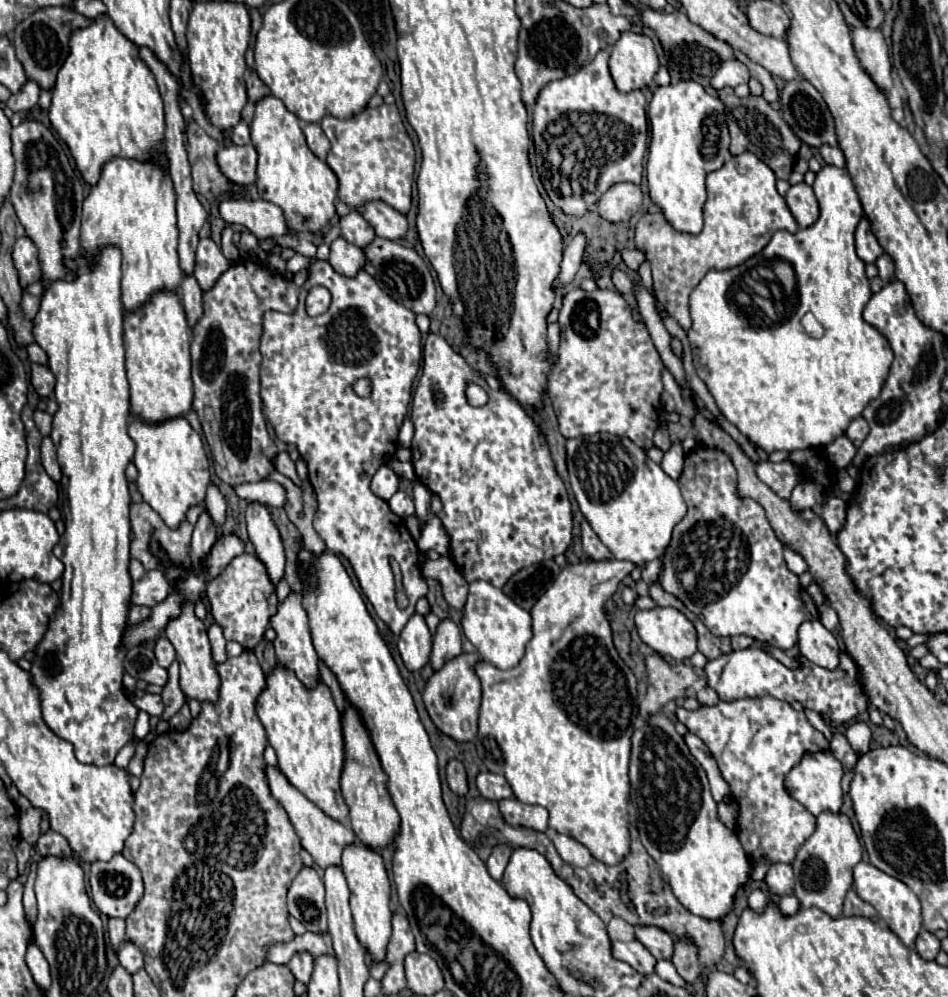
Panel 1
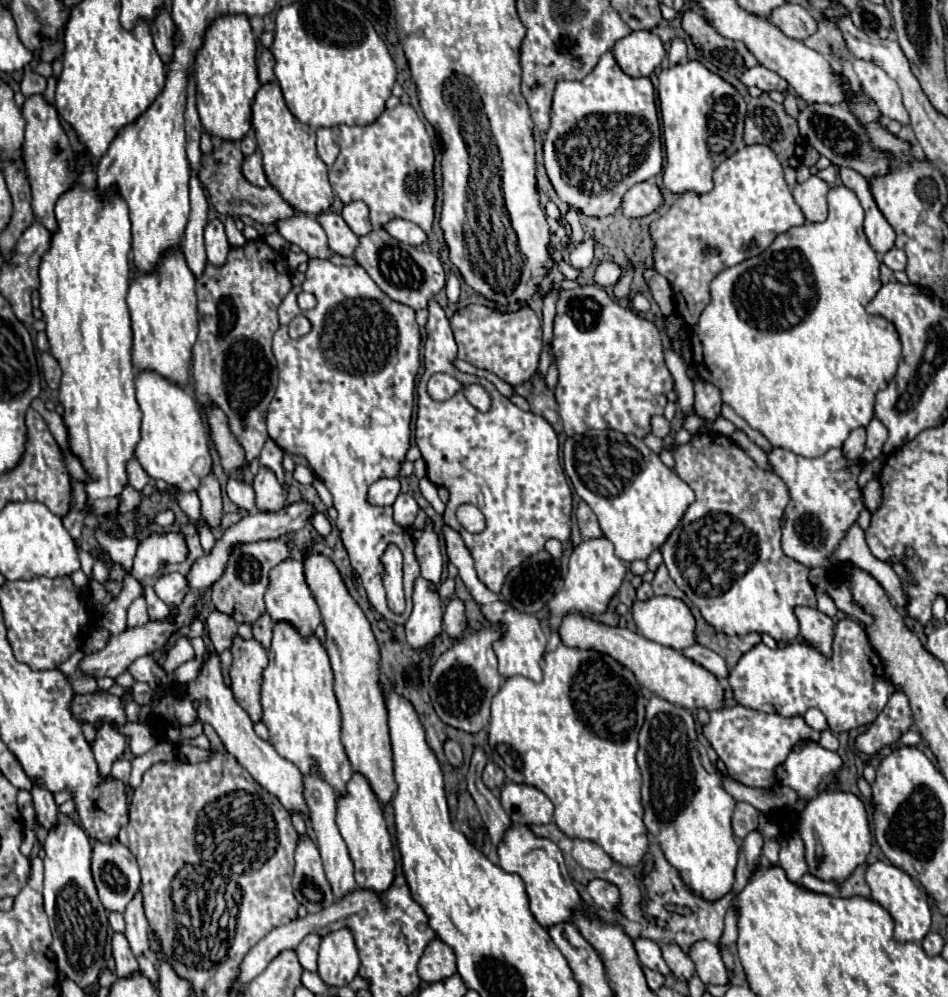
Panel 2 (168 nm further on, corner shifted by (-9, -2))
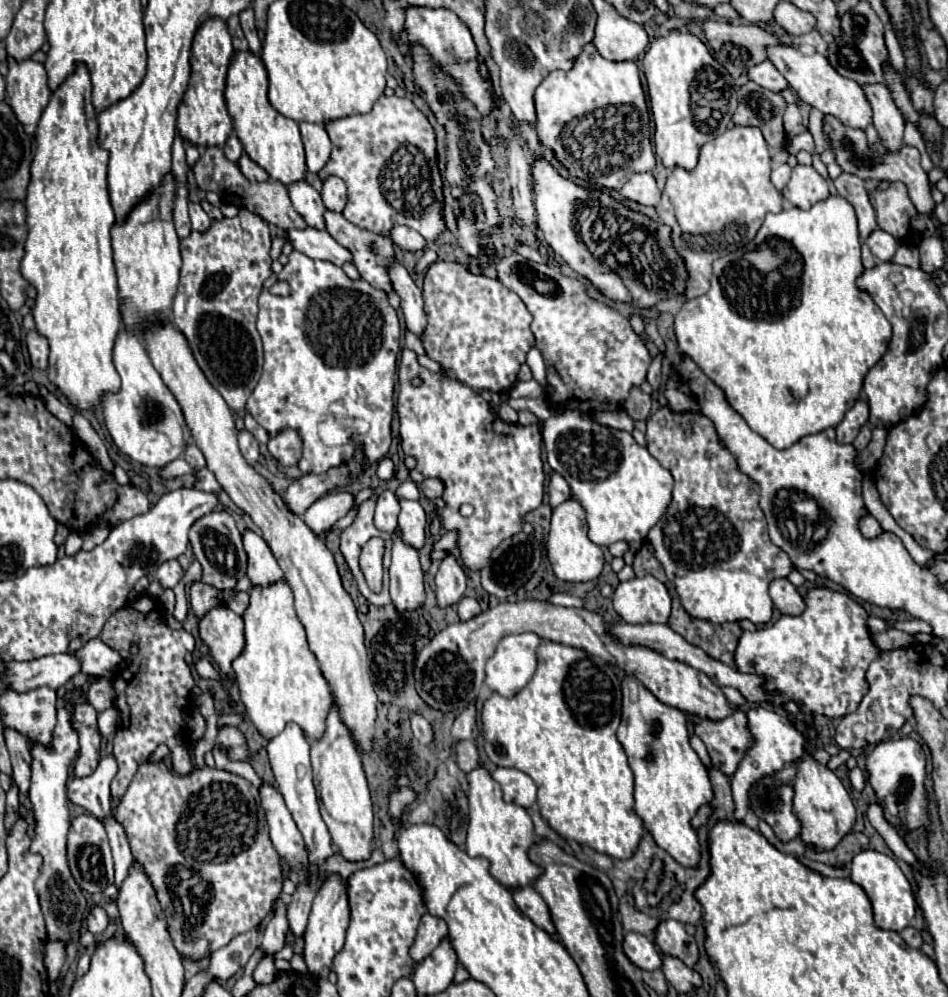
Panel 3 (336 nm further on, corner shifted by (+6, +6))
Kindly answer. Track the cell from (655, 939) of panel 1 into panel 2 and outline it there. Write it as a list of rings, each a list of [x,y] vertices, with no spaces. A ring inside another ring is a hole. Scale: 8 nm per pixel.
[[[664,945],[662,953],[664,953],[664,959],[666,959],[670,971],[680,981],[690,981],[690,977],[694,975],[694,963],[692,963],[692,959],[684,951],[680,951],[678,945]]]

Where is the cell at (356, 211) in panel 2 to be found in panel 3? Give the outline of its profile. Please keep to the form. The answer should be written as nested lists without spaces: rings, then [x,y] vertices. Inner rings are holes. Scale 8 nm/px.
[[[329,177],[323,183],[321,197],[323,197],[323,203],[325,203],[325,207],[329,211],[343,213],[343,209],[347,205],[347,189],[345,189],[345,183],[339,177]]]

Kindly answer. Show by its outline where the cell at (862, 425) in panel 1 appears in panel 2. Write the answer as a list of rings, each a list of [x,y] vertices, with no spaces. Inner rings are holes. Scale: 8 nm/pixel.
[[[872,419],[866,427],[866,433],[868,433],[868,441],[866,441],[866,451],[862,455],[862,461],[868,463],[872,461],[874,457],[878,457],[882,453],[882,447],[884,447],[884,441],[888,437],[888,429],[884,427],[884,423],[880,419]]]

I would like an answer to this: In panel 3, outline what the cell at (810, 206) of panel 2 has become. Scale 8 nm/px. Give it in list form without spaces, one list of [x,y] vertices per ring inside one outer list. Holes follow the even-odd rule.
[[[797,165],[791,173],[783,197],[797,209],[809,209],[813,203],[829,195],[827,181],[815,171],[813,165]]]

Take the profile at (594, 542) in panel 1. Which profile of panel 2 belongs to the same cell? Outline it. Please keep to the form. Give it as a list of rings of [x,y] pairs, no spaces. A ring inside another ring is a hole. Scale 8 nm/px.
[[[580,501],[574,515],[576,515],[576,523],[578,523],[578,529],[580,529],[582,537],[600,537],[602,535],[600,527],[598,527],[598,519],[592,513],[592,509],[588,507],[588,503]]]

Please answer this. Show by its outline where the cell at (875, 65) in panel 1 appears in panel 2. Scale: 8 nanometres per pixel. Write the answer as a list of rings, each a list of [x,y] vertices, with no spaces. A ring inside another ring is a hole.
[[[856,59],[854,73],[860,81],[860,89],[876,103],[876,107],[884,117],[894,119],[900,125],[910,123],[908,111],[902,105],[900,87],[896,85],[896,81],[888,77],[888,73],[884,73],[884,69],[880,69],[878,65],[872,65],[870,61]]]

